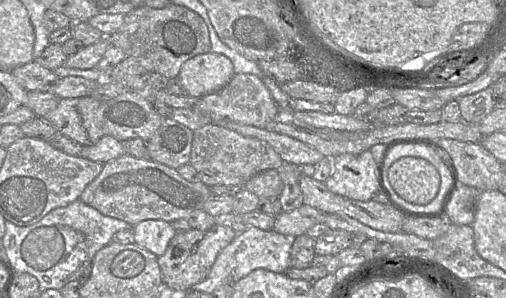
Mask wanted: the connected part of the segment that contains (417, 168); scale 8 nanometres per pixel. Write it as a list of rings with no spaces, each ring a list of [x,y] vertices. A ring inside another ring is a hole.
[[[418,157],[396,160],[388,169],[388,180],[395,193],[413,205],[426,205],[437,195],[440,175],[428,161]]]

